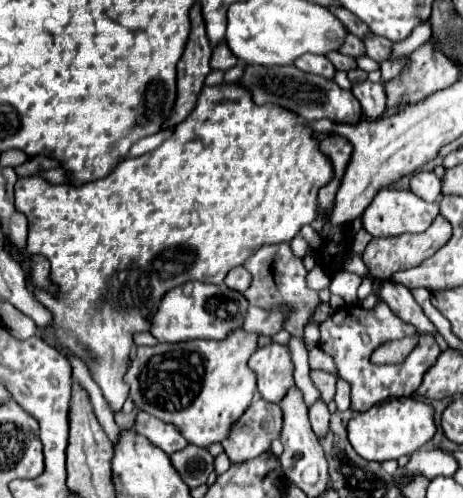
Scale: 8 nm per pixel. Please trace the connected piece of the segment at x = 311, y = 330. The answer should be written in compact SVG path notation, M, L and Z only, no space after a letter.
M309 322L305 326L305 338L309 338L305 340L305 347L308 351L319 344L319 324L317 322Z

